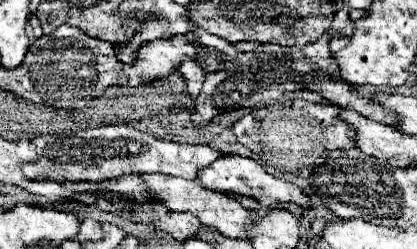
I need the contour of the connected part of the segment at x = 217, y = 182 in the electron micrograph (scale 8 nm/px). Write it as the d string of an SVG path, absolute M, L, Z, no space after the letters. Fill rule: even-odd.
M222 153L216 163L212 163L212 167L204 167L204 171L200 171L198 181L212 191L220 191L220 193L238 193L238 195L246 195L246 197L254 197L258 201L262 201L262 207L272 207L278 201L292 201L298 203L302 207L308 207L308 197L300 191L298 185L282 181L270 173L264 171L262 165L258 165L254 159L248 157L240 157L240 155L230 155L230 153Z

